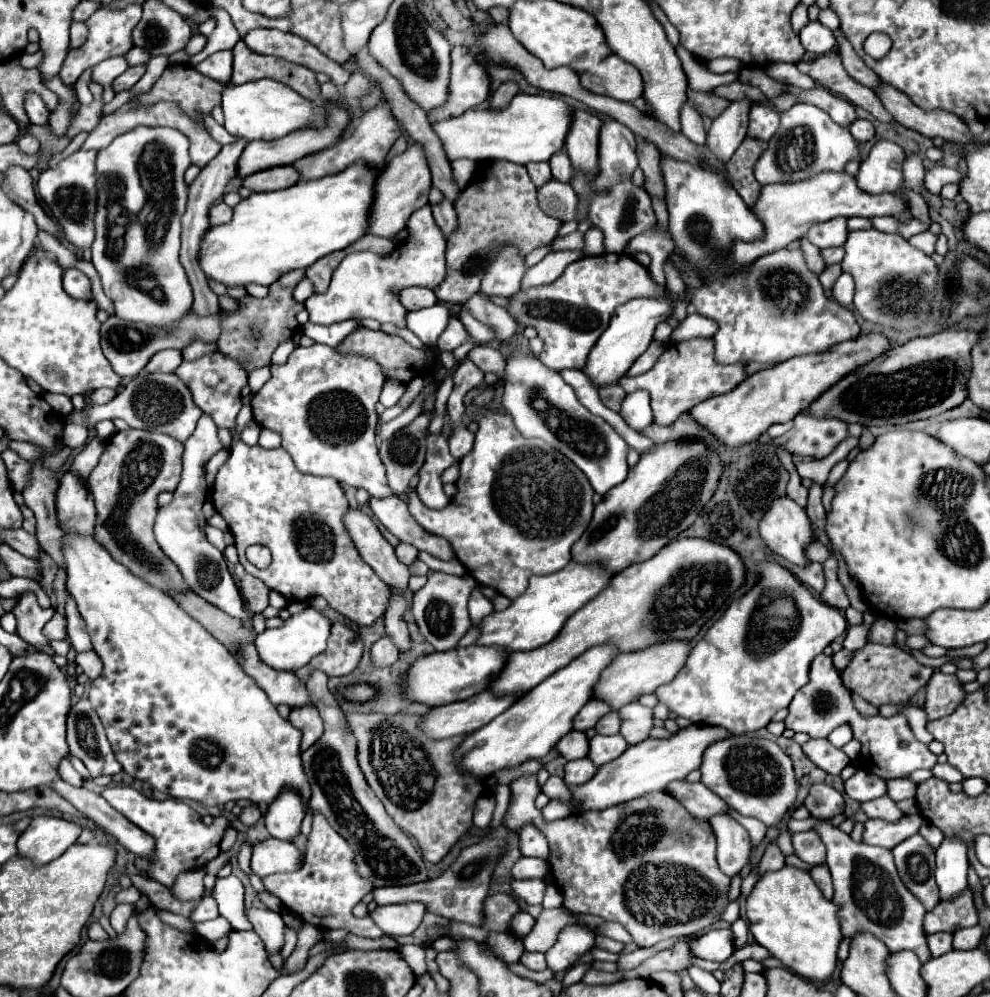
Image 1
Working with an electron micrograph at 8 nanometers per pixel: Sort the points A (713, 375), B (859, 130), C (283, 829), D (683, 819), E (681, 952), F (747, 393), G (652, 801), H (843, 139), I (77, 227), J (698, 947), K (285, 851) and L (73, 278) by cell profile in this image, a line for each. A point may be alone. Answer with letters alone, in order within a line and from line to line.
A
B
C
D G
E
F
H
I
J
K
L

